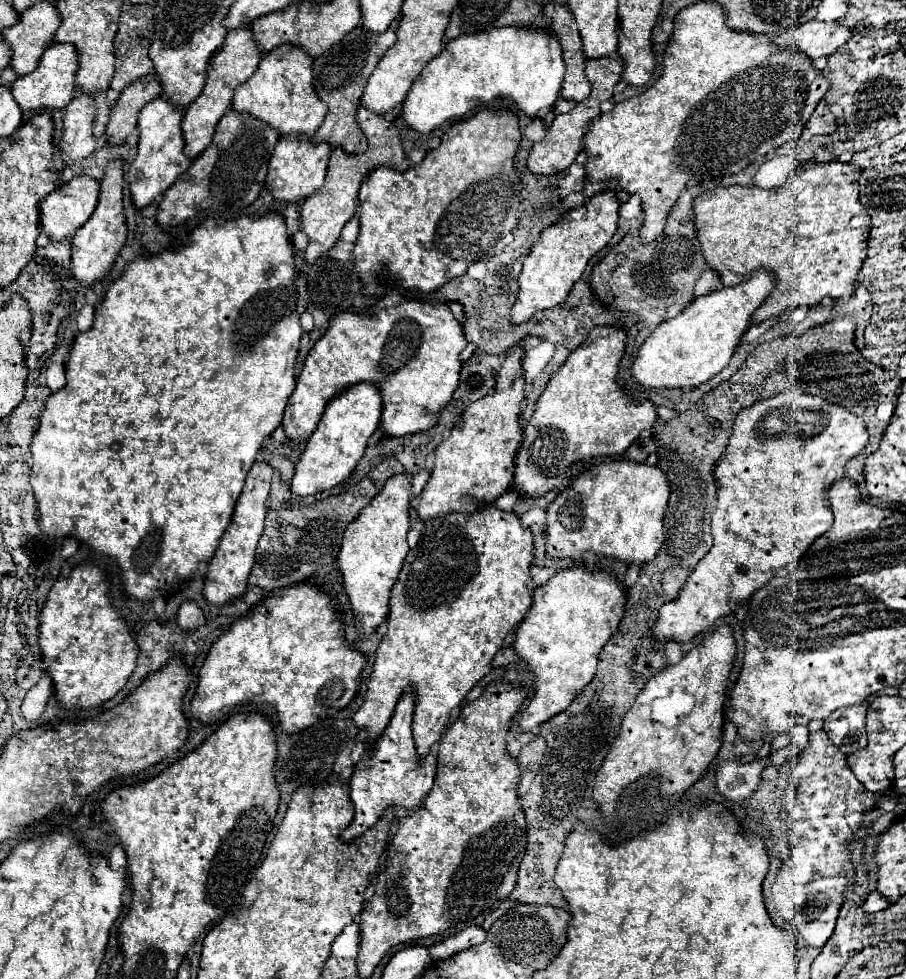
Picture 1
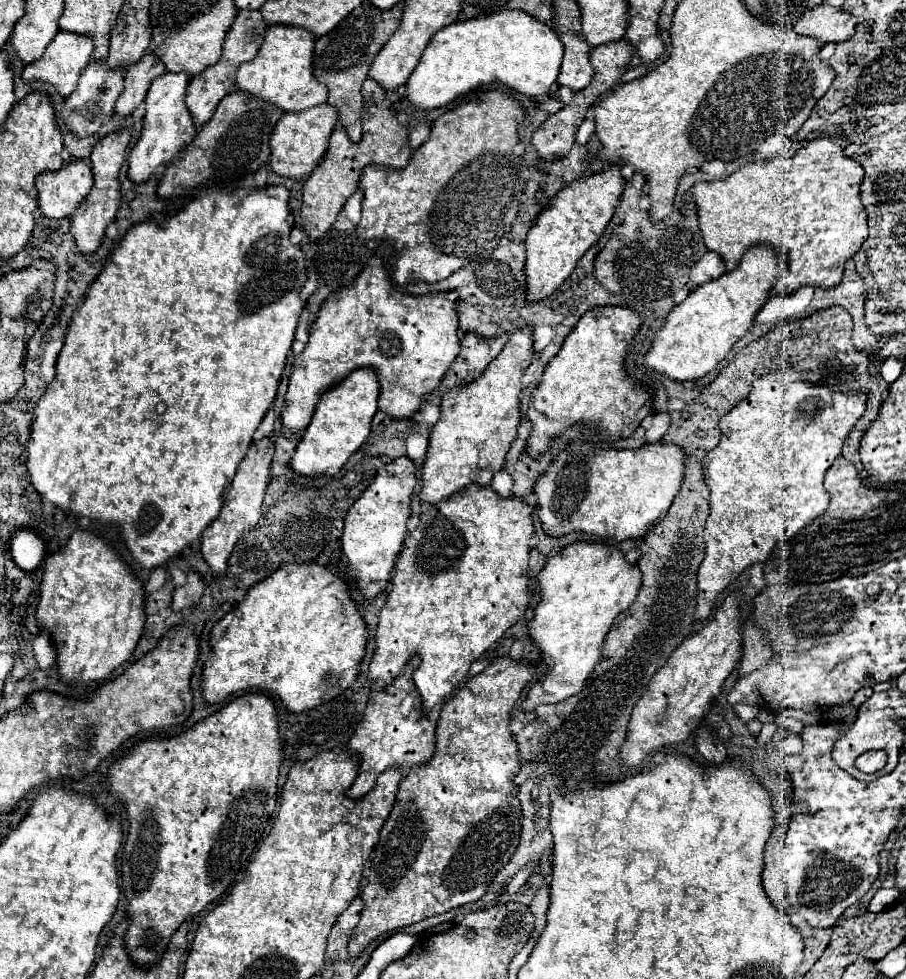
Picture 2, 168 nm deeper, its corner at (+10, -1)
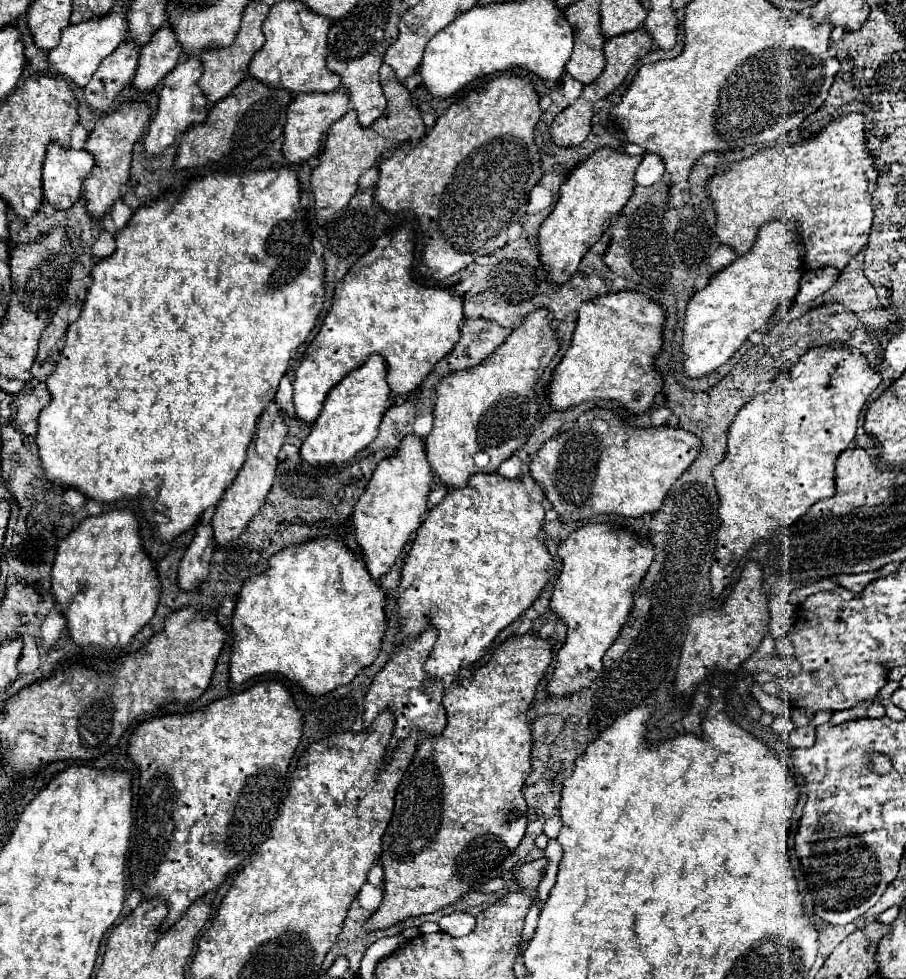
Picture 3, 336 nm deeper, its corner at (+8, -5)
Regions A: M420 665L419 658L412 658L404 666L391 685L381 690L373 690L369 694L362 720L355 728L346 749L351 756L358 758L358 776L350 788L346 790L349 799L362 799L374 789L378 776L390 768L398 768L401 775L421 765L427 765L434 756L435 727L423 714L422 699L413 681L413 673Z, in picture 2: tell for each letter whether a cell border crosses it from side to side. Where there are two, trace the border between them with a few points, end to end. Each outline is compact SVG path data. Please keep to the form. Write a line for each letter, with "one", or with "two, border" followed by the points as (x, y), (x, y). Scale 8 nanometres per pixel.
A: one

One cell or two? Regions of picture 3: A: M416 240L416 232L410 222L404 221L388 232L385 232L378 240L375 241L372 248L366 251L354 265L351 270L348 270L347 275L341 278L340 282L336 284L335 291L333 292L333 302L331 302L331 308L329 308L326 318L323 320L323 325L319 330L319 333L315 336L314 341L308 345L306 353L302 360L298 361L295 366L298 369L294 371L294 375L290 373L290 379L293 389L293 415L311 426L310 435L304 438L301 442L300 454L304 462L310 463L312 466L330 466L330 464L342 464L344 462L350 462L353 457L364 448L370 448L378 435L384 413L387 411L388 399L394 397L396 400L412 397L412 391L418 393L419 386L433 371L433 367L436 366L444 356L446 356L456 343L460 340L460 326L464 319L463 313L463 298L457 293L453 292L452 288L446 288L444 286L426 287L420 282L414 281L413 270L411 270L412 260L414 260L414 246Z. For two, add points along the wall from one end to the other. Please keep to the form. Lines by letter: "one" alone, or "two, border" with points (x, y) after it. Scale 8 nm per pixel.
A: two, border (392, 396), (386, 379), (385, 360), (378, 353), (372, 353), (327, 393), (311, 425)

